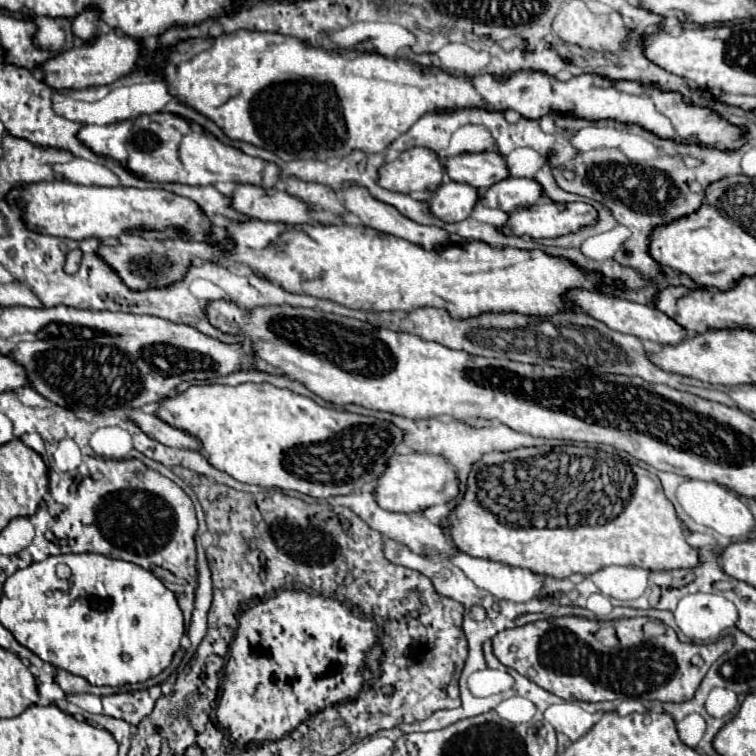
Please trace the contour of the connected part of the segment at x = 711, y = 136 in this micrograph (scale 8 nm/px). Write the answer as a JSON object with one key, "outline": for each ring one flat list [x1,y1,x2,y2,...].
{"outline":[[238,30,234,34,222,34,216,38,198,38,180,42,170,50,166,64,162,66,164,78,170,84,170,92,188,104,190,108,202,112,214,120,228,138,244,140,258,148,266,148,278,154,282,160,298,158,342,158,352,150,362,150,368,154,386,150,402,132,420,120,428,112,448,114,460,108,484,108,488,112,508,112,514,110,528,120,540,120,542,116,572,114,590,122,596,120,616,120,622,124,638,124,644,130,656,134,664,140,674,140,680,144,698,144,718,150,738,150,746,144,746,128,734,126,718,112,706,106,696,106,684,102,680,92,666,92,658,84,640,84,632,80,610,80,598,74,580,74,562,82,546,72,518,70,506,80,494,74,480,76,450,76,436,66,422,66,418,62,408,62,402,58,388,58,376,52,334,52,320,46,310,46,294,36,270,34,270,32,246,32]]}

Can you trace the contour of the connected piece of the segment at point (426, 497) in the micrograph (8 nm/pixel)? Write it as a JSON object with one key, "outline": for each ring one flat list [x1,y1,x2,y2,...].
{"outline":[[392,454,386,462,386,470,376,480,374,498,376,504,390,512,418,512,434,504,446,504,458,494,456,472,442,460,442,456,426,454]]}

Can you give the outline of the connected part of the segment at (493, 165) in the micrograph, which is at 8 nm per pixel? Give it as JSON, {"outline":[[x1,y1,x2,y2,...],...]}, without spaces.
{"outline":[[498,152,452,156,444,162,444,168,454,182,464,182,474,188,490,188,510,176,508,164]]}

